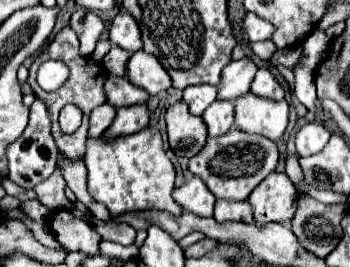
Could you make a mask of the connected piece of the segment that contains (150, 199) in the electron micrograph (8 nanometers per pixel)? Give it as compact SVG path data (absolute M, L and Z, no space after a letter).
M145 128L111 142L105 142L103 138L87 140L85 164L89 170L89 194L105 204L111 216L139 210L167 210L173 216L181 216L181 206L171 198L175 168L163 150L157 128Z

